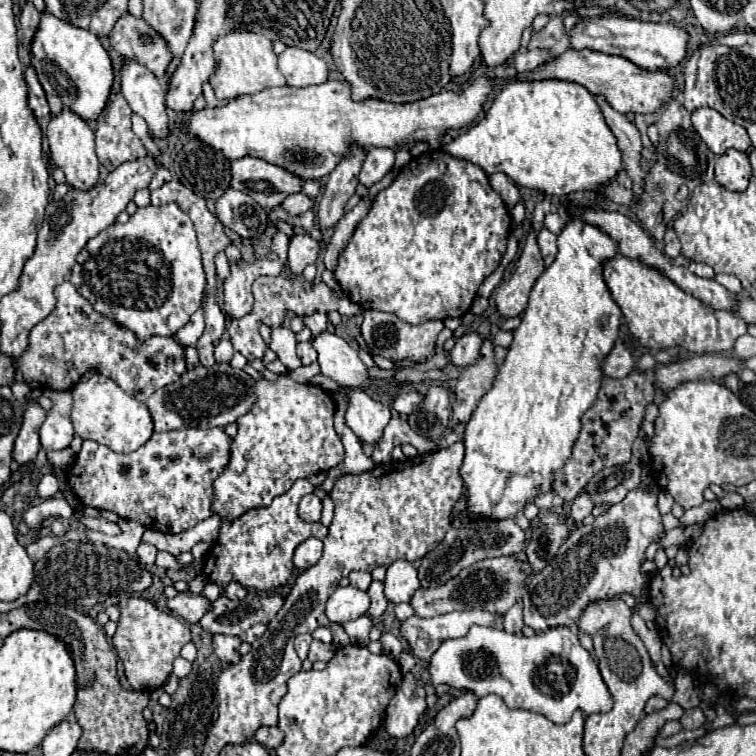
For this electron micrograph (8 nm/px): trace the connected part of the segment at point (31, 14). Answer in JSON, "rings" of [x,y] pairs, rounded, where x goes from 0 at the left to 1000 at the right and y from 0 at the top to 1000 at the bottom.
{"rings":[[[36,4],[28,15],[25,30],[28,30],[28,41],[30,41],[30,54],[36,62],[41,60],[41,49],[46,46],[46,38],[52,36],[52,22],[54,22],[54,17],[44,9],[44,4]]]}

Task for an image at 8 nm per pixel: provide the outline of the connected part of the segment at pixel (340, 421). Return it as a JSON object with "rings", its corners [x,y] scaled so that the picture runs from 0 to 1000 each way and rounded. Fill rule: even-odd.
{"rings":[[[443,520],[440,530],[443,530],[443,538],[446,538],[443,541],[443,570],[451,575],[451,583],[456,589],[456,607],[454,607],[454,612],[446,620],[435,623],[435,631],[419,644],[419,649],[427,649],[427,652],[438,649],[443,631],[448,631],[451,626],[480,626],[480,623],[491,623],[496,618],[493,607],[480,599],[470,573],[464,573],[464,567],[456,560],[459,525],[451,522],[451,520]]]}

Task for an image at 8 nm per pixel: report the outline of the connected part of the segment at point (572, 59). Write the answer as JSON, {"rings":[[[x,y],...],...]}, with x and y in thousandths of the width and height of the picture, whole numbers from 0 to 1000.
{"rings":[[[750,65],[734,73],[734,81],[713,86],[702,97],[684,97],[684,107],[718,107],[718,104],[742,104],[761,107],[779,118],[784,126],[798,126],[800,134],[819,149],[866,149],[877,136],[888,134],[890,104],[882,94],[853,94],[829,81],[827,75],[803,73],[782,65]]]}

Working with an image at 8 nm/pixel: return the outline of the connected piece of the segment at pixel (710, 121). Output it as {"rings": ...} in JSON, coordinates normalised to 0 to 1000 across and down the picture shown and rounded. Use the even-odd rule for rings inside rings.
{"rings":[[[940,142],[919,144],[914,149],[914,160],[930,189],[948,208],[954,208],[967,194],[975,200],[988,200],[993,192],[993,184],[980,165],[972,165]]]}

